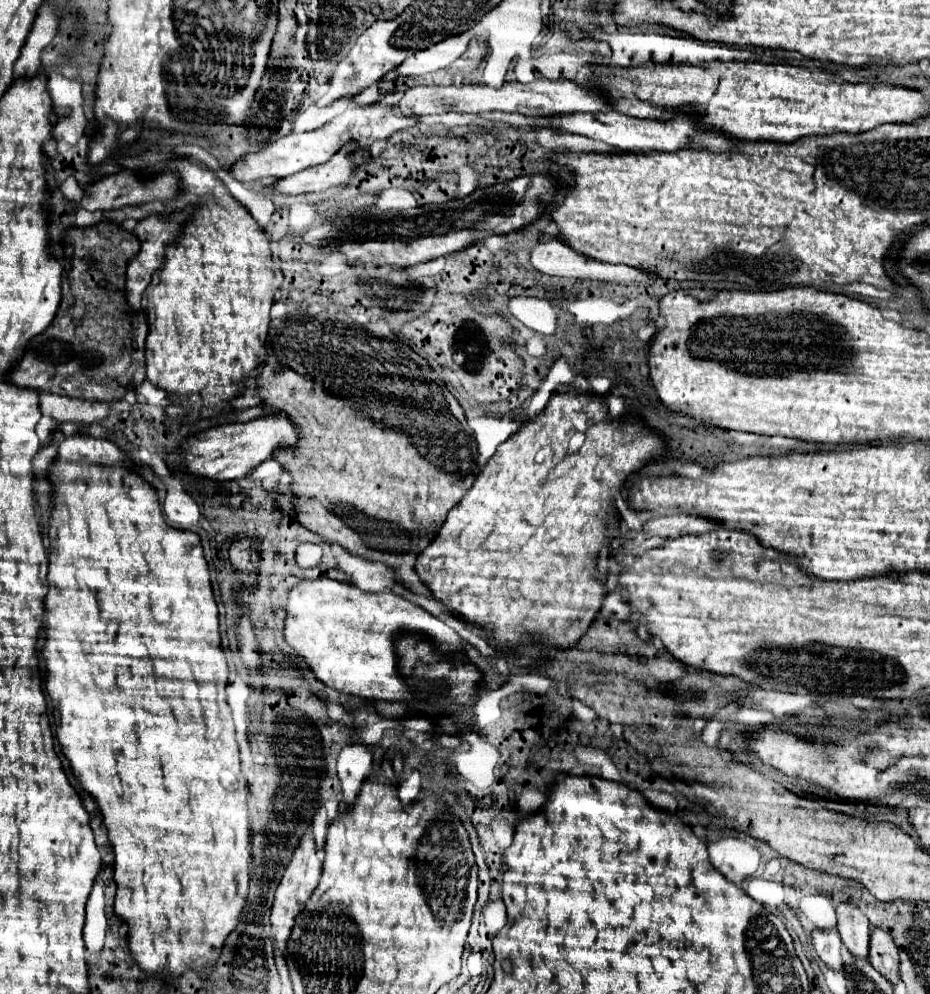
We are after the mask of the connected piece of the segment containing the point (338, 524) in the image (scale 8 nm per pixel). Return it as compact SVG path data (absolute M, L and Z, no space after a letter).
M298 311L292 317L272 319L268 337L266 337L266 361L262 365L262 371L256 375L258 387L256 393L262 401L262 405L270 407L270 413L284 413L288 419L294 421L298 429L298 443L290 449L276 449L272 459L276 459L290 475L292 475L292 495L294 495L294 509L298 515L298 521L310 529L312 533L318 533L334 543L338 543L348 553L354 553L358 557L366 557L372 561L382 561L388 567L400 571L404 585L412 591L412 575L416 575L412 561L420 555L422 549L432 541L436 531L442 527L448 511L458 505L462 495L472 487L476 475L478 475L478 449L474 435L466 423L464 409L456 401L456 397L446 389L442 377L428 365L426 359L422 359L418 353L414 353L404 341L400 341L394 331L388 327L388 323L370 321L368 325L358 325L352 321L344 311L320 311L318 315L310 315L308 311Z

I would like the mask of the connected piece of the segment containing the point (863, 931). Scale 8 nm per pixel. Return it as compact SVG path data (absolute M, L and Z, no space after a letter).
M840 903L836 909L838 915L838 931L842 937L844 947L860 959L868 959L868 945L870 945L870 921L868 917L850 903Z

